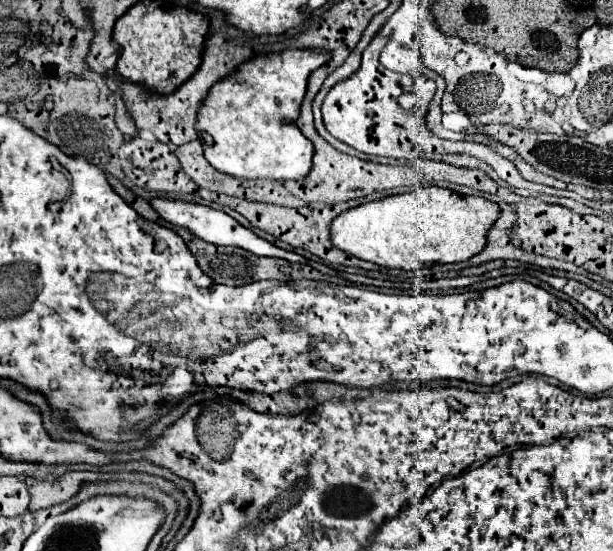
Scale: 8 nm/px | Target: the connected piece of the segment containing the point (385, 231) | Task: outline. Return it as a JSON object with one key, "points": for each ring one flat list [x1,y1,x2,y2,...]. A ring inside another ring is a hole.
{"points":[[420,187,354,207,330,225,332,243,382,267,416,271,430,263,458,263,486,247,486,235,500,217,500,207,484,197,466,197,442,187]]}

